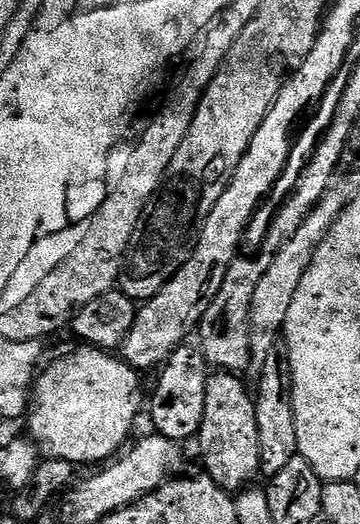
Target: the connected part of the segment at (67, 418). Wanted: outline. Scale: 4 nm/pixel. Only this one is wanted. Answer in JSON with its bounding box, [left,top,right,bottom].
[26,343,142,467]

